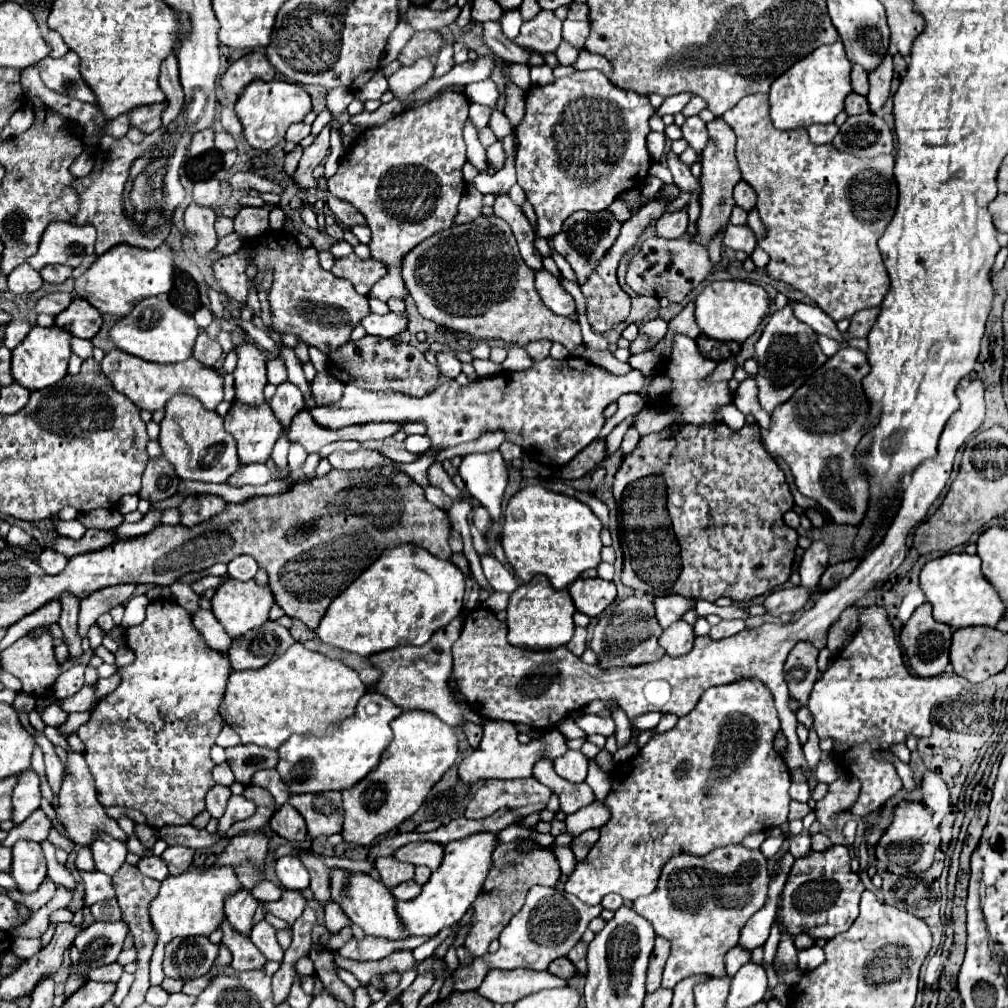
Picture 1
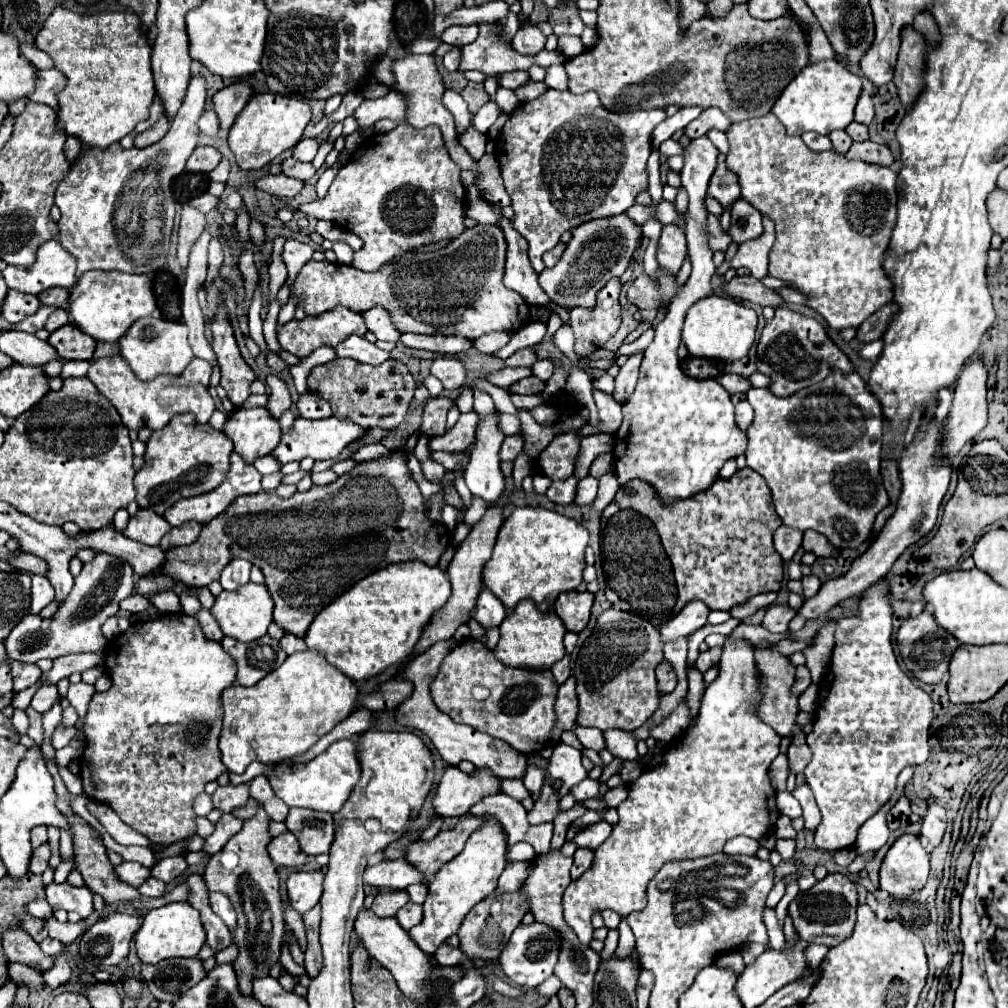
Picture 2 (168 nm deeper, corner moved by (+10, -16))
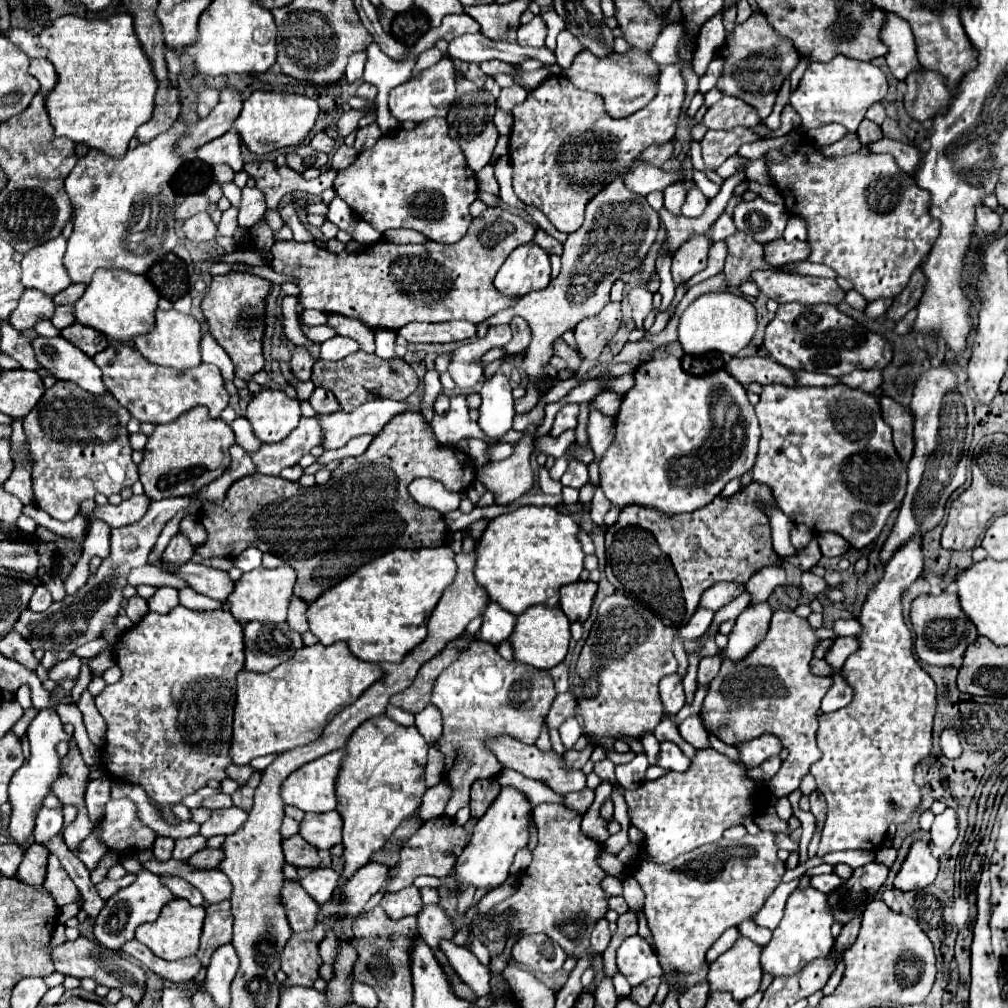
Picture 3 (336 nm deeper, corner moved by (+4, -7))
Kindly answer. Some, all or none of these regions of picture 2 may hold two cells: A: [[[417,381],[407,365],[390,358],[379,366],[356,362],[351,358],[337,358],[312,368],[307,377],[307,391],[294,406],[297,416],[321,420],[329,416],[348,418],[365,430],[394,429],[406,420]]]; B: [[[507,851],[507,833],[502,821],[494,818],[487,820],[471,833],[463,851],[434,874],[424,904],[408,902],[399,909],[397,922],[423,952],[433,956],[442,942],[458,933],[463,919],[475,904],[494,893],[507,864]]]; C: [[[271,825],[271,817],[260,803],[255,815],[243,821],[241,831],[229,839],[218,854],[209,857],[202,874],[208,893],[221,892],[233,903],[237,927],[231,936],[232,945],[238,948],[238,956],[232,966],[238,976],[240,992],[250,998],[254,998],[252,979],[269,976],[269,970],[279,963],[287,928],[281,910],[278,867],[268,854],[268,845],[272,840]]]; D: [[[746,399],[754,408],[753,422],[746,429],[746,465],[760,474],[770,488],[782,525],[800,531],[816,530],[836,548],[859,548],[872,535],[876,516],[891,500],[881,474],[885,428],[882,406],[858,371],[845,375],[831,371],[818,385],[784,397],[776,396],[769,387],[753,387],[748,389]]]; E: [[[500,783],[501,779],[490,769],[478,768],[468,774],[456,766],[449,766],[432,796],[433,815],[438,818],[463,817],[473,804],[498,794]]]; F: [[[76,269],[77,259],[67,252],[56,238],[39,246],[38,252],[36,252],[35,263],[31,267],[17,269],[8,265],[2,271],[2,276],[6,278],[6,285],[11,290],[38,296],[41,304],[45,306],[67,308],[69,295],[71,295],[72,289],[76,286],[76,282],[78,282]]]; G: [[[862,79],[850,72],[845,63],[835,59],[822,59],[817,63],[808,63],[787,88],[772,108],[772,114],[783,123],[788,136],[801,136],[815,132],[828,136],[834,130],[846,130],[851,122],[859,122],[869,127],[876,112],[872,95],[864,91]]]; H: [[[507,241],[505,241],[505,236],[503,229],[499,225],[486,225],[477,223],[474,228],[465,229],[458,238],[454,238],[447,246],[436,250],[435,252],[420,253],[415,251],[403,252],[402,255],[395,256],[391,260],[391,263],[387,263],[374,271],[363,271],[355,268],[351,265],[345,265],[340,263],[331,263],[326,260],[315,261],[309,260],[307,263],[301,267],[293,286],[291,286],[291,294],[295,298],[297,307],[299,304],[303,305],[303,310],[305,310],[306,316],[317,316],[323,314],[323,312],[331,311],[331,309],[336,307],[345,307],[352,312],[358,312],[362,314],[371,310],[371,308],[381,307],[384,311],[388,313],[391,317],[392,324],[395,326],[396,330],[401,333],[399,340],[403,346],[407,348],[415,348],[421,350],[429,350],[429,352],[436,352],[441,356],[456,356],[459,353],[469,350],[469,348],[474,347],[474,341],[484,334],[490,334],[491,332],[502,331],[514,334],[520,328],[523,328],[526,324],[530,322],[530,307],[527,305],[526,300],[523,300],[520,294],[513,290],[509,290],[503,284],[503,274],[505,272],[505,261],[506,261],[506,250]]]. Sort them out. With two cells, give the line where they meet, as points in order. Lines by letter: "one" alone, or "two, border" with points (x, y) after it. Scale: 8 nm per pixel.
A: two, border (307, 391), (312, 391), (322, 397), (330, 405), (332, 415)
B: two, border (423, 905), (421, 921), (412, 926), (408, 933)
C: one
D: one
E: one
F: two, border (71, 289), (58, 286), (51, 287), (37, 295)
G: two, border (863, 90), (855, 102), (854, 120)
H: two, border (401, 333), (456, 334), (473, 341)

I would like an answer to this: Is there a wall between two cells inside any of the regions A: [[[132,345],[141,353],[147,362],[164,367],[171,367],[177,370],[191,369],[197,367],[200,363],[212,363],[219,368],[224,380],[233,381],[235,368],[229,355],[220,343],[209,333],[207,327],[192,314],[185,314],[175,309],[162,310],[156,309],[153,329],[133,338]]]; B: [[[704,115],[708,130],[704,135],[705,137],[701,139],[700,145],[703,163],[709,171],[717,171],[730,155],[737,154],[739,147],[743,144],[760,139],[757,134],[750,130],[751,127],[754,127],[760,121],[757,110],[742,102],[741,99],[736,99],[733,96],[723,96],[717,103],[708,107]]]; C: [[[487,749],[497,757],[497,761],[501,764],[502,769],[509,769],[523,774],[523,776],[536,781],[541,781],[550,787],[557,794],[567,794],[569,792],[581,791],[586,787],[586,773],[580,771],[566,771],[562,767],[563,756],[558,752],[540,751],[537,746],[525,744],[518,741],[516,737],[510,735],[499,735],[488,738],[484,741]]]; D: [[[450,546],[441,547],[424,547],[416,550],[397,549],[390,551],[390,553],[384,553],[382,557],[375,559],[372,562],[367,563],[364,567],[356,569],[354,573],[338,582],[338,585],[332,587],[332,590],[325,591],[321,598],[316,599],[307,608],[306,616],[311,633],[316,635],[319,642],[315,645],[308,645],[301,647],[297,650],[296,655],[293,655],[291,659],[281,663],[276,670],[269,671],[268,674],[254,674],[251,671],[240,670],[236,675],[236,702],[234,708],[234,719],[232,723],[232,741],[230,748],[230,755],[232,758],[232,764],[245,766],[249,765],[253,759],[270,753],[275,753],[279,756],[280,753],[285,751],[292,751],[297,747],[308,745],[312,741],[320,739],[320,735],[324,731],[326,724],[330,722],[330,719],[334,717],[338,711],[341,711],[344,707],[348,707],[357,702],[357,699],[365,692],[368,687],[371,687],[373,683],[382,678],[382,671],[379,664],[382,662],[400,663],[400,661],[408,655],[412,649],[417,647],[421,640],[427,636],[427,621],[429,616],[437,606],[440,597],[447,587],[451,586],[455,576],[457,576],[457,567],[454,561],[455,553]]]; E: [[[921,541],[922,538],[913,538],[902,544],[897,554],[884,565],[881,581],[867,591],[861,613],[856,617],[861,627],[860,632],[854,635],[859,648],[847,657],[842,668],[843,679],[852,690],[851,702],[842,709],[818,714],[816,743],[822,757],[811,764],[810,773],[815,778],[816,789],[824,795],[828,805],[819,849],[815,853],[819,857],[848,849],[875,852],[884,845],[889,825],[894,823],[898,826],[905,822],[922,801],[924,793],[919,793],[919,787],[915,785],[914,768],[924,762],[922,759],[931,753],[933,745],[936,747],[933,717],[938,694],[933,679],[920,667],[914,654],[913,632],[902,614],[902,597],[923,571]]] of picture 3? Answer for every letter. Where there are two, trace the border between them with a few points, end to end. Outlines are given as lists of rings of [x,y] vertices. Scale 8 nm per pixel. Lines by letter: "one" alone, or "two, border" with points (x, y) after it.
A: two, border (203, 326), (199, 339), (199, 354), (202, 361)
B: two, border (749, 128), (747, 126), (735, 126), (728, 129), (712, 129), (710, 127), (708, 129)
C: one
D: two, border (319, 642), (330, 644), (340, 640), (358, 658), (378, 664)
E: one

